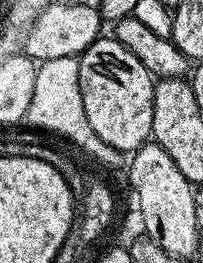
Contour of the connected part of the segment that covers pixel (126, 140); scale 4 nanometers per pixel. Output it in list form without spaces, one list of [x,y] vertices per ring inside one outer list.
[[[101,36],[97,38],[90,48],[79,55],[80,67],[80,91],[82,92],[82,108],[86,108],[86,120],[90,120],[90,128],[94,128],[96,135],[104,141],[107,146],[114,148],[117,152],[131,152],[143,146],[152,138],[152,121],[154,120],[154,75],[152,75],[122,44],[112,36]]]

